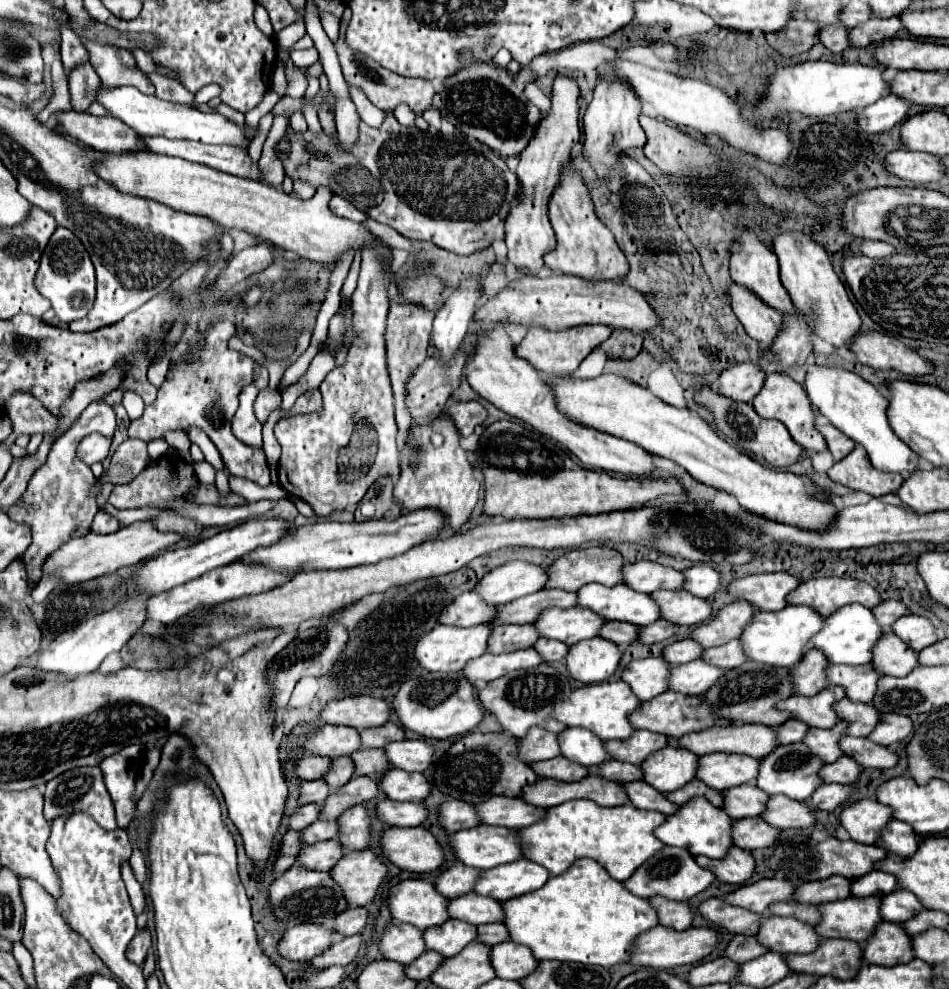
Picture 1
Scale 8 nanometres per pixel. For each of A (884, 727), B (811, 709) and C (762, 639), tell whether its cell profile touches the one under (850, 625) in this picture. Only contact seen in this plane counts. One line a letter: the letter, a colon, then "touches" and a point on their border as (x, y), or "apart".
A: apart
B: apart
C: touches (815, 633)

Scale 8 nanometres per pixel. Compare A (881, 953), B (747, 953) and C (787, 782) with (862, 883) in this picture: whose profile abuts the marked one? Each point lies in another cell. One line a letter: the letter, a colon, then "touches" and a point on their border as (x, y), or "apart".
A: apart
B: apart
C: apart

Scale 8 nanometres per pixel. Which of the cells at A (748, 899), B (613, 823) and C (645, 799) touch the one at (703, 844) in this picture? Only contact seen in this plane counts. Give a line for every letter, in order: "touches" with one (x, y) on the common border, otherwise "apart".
A: apart
B: touches (655, 835)
C: touches (673, 813)

